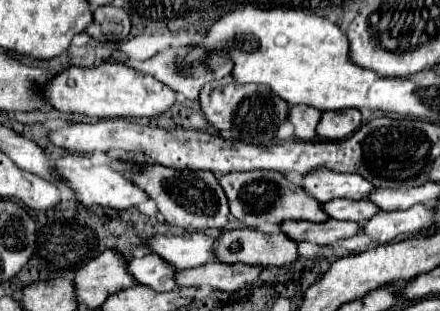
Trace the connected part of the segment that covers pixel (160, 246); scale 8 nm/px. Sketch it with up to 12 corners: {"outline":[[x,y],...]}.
{"outline":[[206,232],[156,236],[148,250],[178,270],[214,260],[216,238]]}

